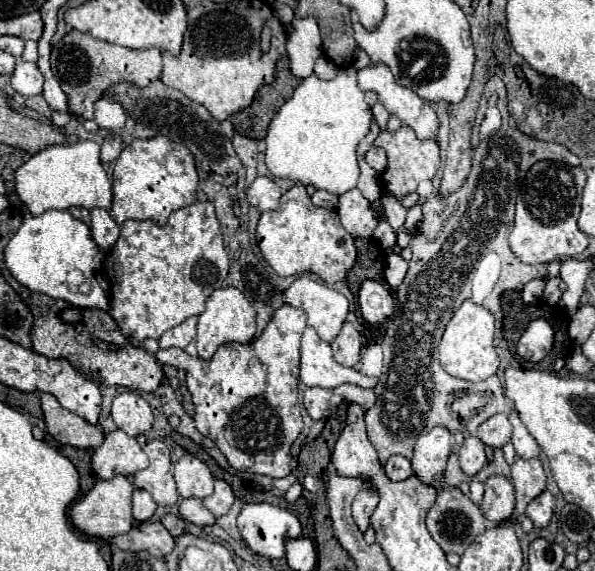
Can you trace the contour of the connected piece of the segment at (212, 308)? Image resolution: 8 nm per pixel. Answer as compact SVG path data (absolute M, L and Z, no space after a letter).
M236 287L216 289L206 299L206 309L198 317L198 333L196 333L198 355L202 359L210 359L222 343L228 343L228 341L248 343L254 337L254 333L256 333L256 311L250 305L250 301Z

